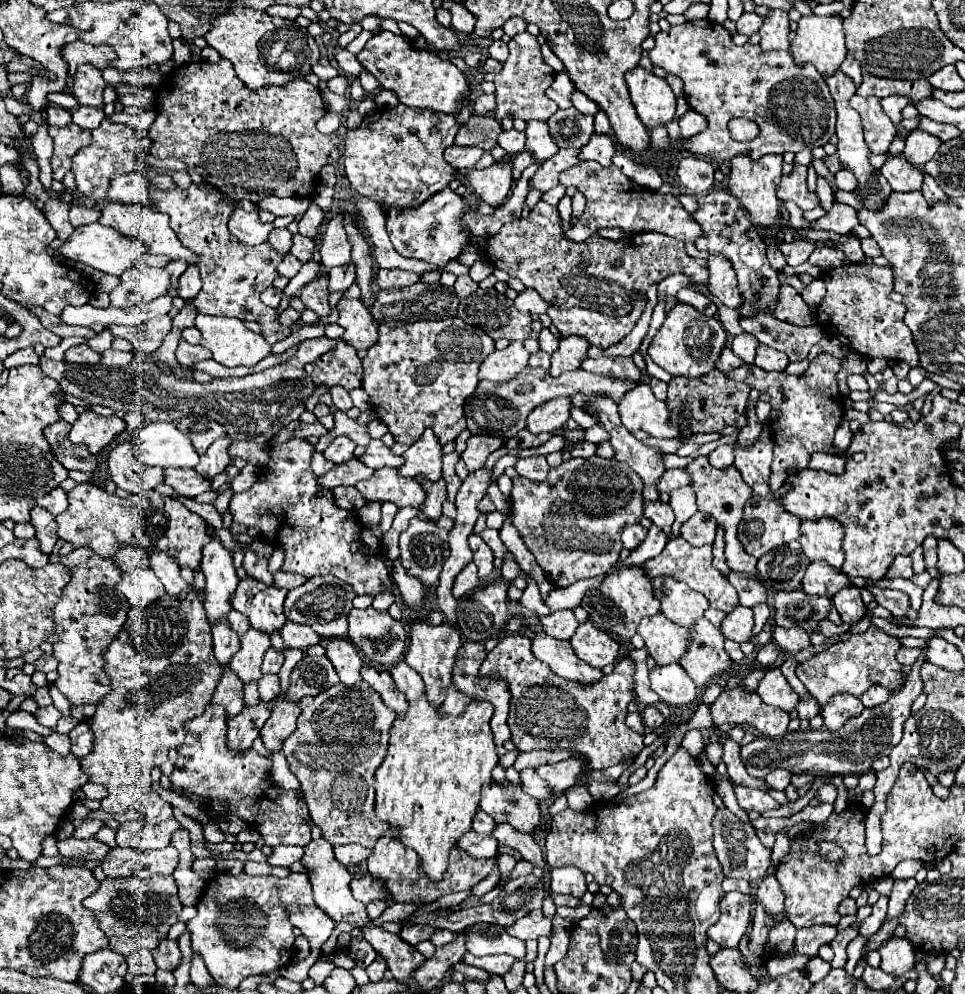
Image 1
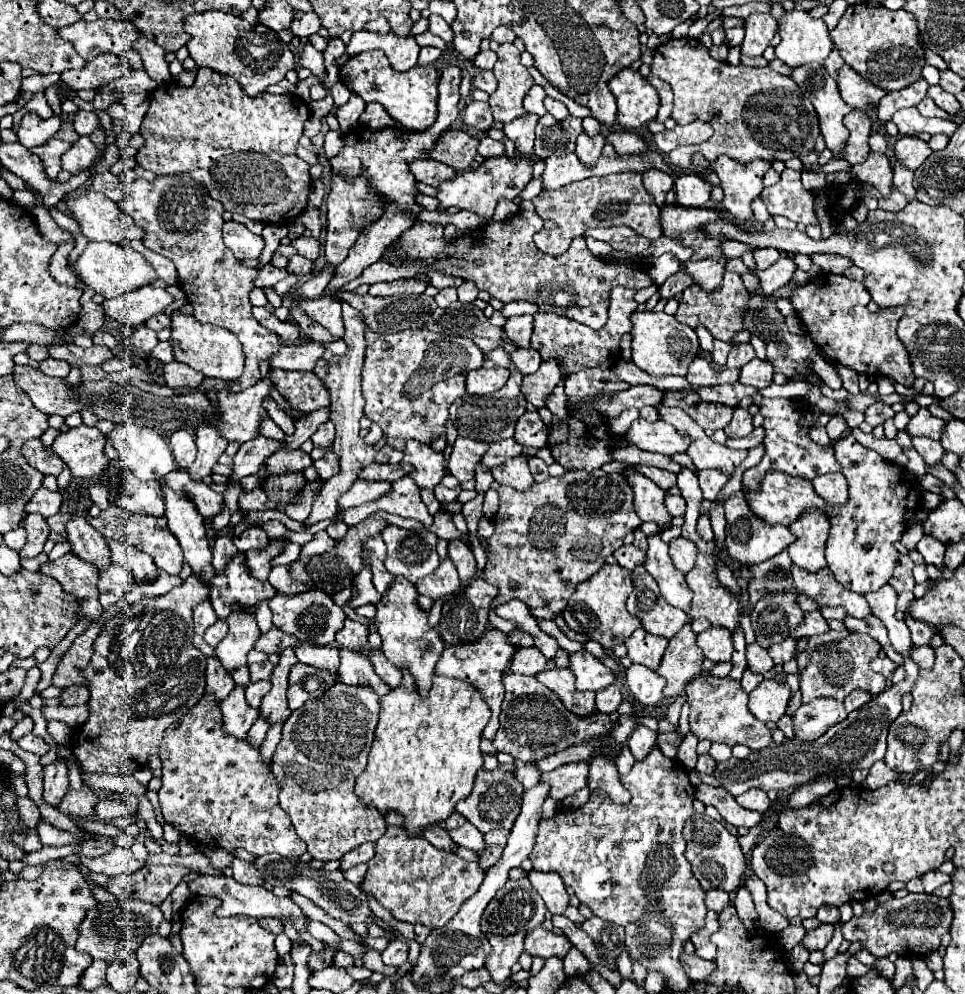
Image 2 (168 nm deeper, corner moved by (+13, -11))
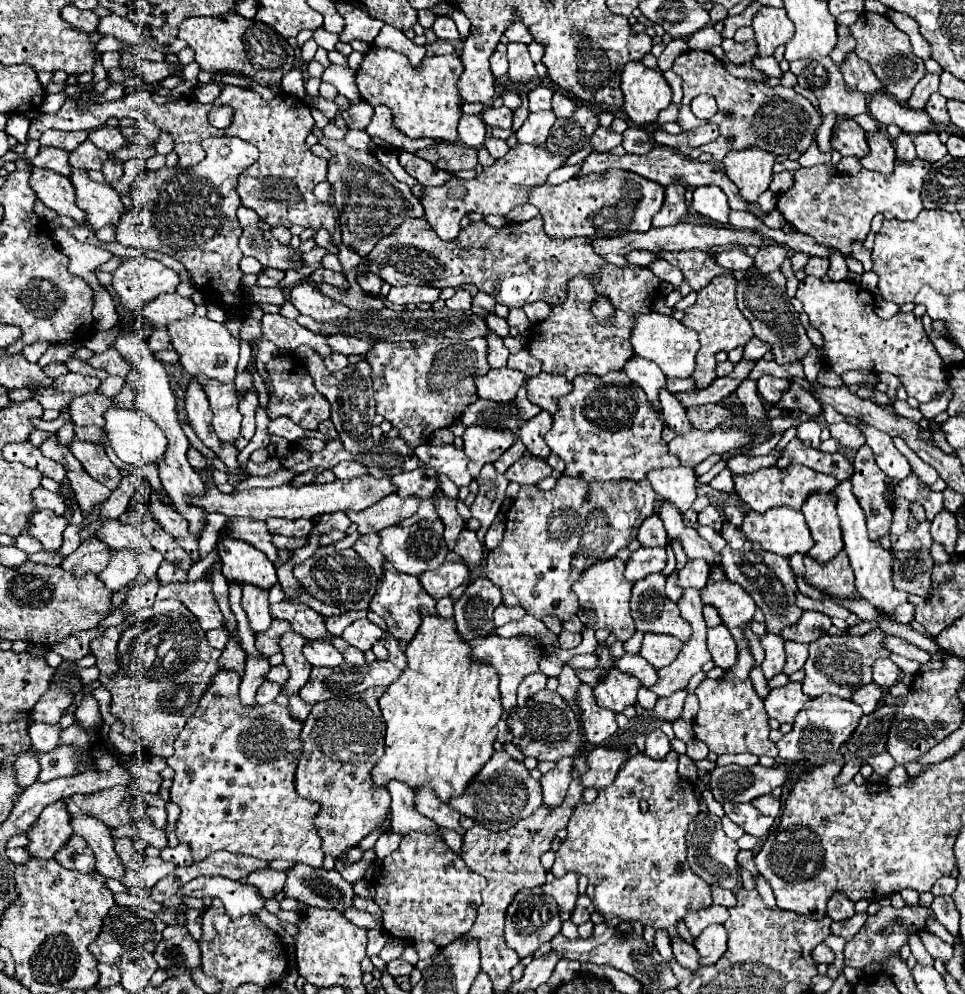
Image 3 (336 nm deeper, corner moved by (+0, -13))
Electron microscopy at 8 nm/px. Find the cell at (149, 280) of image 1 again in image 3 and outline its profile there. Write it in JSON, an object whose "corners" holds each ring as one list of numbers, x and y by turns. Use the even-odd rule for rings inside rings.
{"corners":[[163,294,159,298,155,298,151,304,147,304,147,308,143,310,143,314,153,322,153,324,171,324,175,320,193,316,195,312,195,304,191,302,191,298,181,298,179,294]]}

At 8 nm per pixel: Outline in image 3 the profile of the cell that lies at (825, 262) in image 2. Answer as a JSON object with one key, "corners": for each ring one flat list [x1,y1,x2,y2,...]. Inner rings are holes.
{"corners":[[809,258,807,266,805,266,805,274,811,274,811,276,817,276,817,278,823,278,829,270,829,260,827,258]]}

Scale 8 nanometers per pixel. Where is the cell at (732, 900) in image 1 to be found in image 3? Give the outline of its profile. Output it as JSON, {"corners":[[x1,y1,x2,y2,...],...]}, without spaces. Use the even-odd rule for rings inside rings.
{"corners":[[719,924,707,926,701,932,701,936,695,938,693,946,695,946,697,954,699,954,699,964,701,966,711,966,727,950,727,932]]}

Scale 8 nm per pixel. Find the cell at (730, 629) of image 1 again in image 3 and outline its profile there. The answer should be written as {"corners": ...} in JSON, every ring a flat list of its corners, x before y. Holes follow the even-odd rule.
{"corners":[[723,624,715,628,707,628,707,648,713,656,715,666,723,670,731,668,737,660,737,644]]}

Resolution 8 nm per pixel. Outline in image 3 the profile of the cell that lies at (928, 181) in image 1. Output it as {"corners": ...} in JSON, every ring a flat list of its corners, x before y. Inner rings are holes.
{"corners":[[901,132,897,136,897,140,895,140,895,150,897,150,897,158,903,158,903,160,915,160,917,158,913,136,911,134]]}

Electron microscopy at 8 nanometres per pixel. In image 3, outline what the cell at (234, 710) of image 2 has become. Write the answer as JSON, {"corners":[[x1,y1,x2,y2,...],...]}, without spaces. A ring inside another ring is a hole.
{"corners":[[247,656,245,658,245,672,241,680,241,690,239,696,243,698,243,704,253,706,255,704,255,692,263,678,269,672,269,658,267,656]]}

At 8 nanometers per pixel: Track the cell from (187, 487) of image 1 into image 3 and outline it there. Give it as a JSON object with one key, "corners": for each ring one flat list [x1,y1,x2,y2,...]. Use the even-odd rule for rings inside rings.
{"corners":[[231,518,231,520,227,520,227,528,229,528,231,536,241,538,241,540,249,542,251,546,255,546,257,550,265,552,267,558,277,566,277,562,279,562,279,548,273,546,271,534,269,534,265,522,259,522,259,520,255,522,255,520,247,520,247,518,239,518,239,520]]}

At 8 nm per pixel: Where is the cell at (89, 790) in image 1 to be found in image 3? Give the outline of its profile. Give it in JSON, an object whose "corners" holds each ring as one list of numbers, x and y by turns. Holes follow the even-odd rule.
{"corners":[[147,808,147,816,153,822,155,828,165,828,167,826,167,812,165,808]]}

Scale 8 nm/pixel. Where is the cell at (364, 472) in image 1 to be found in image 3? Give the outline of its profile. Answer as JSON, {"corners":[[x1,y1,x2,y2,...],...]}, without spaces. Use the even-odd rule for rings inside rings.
{"corners":[[271,518,265,522,271,534,283,534,283,536,295,536,295,538,305,538,309,530,313,528,311,520,279,520]]}

